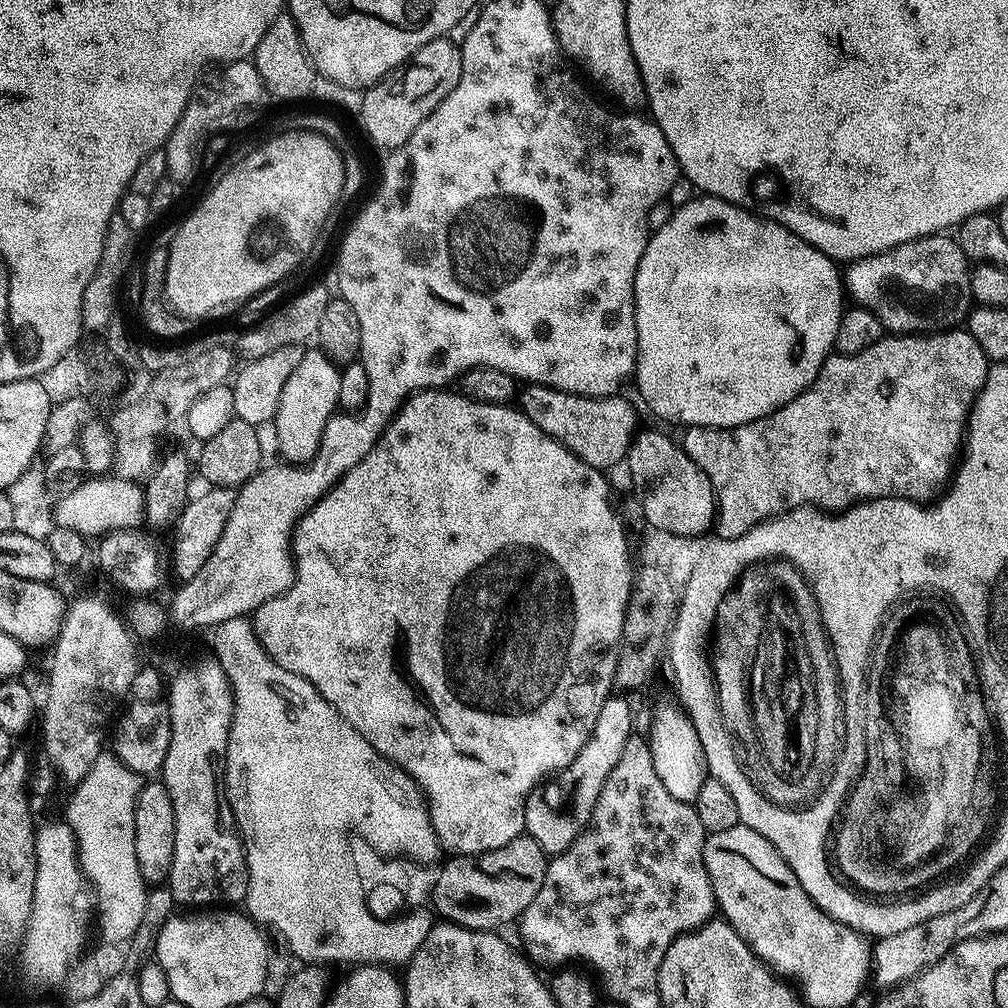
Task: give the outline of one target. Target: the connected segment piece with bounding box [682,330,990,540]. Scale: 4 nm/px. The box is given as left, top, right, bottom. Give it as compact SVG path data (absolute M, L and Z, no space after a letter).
M967 330L931 334L888 334L874 346L853 356L829 355L811 386L802 394L798 394L798 398L794 398L789 404L782 406L766 418L737 428L685 427L684 440L682 439L683 450L703 470L706 478L710 478L712 489L716 492L718 511L714 521L715 535L721 540L738 538L754 526L771 520L774 516L782 516L794 508L805 506L821 510L847 510L861 502L881 500L884 496L895 496L913 502L935 501L949 487L953 479L954 465L961 455L962 445L966 440L968 418L984 387L984 379L988 377L989 367L990 361L987 354L982 350L982 346L978 346L978 342L974 342L974 338Z

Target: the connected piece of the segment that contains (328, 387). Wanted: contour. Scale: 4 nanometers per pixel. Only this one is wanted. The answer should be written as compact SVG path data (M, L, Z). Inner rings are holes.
M319 350L305 351L302 362L294 374L290 374L286 386L282 386L282 398L278 402L278 410L274 427L276 427L276 444L285 461L293 466L304 466L316 457L320 449L320 439L326 430L326 422L337 411L340 399L338 386L340 385L341 369L333 364L323 352Z

